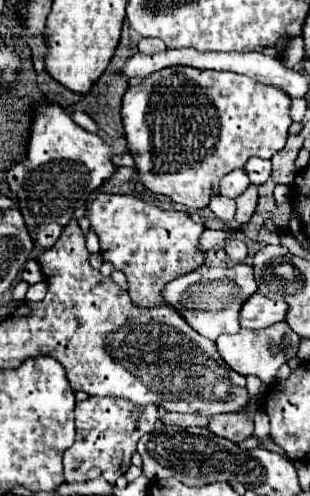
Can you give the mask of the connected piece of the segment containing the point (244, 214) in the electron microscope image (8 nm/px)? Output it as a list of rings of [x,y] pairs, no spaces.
[[[251,185],[243,195],[239,195],[239,197],[235,199],[235,203],[237,203],[235,221],[241,223],[241,225],[245,225],[245,223],[251,219],[253,211],[255,211],[255,205],[257,205],[257,187]]]

